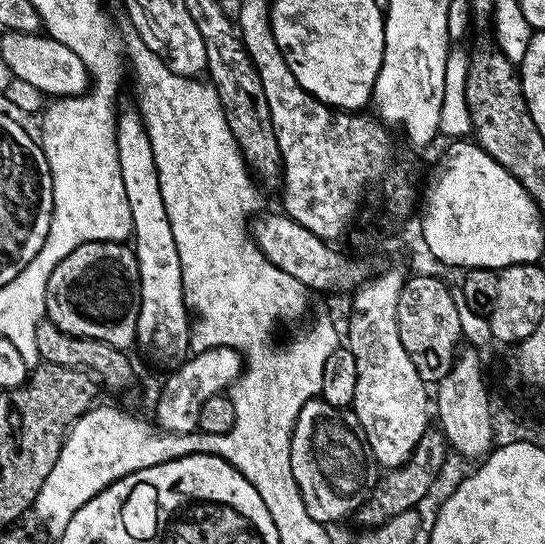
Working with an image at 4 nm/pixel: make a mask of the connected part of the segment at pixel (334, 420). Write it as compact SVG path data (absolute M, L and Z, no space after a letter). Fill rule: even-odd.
M320 396L308 400L304 408L300 408L300 416L292 432L290 463L292 464L292 476L296 480L296 488L300 488L304 508L308 508L308 516L312 516L312 520L323 524L338 522L341 518L349 519L359 504L365 502L376 481L370 451L365 438L362 437L362 429L353 409L333 406Z

